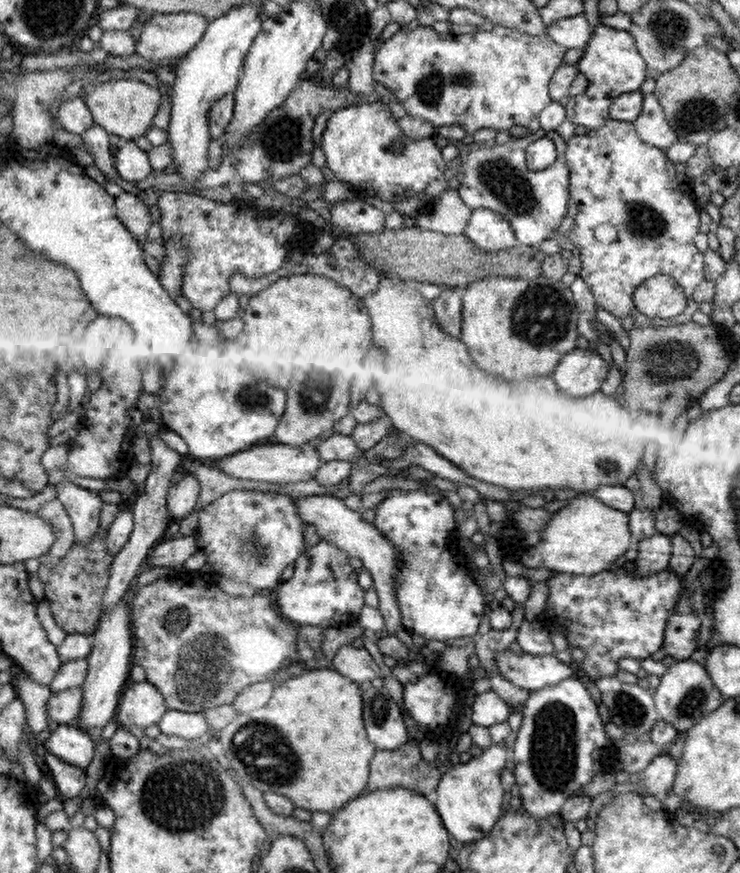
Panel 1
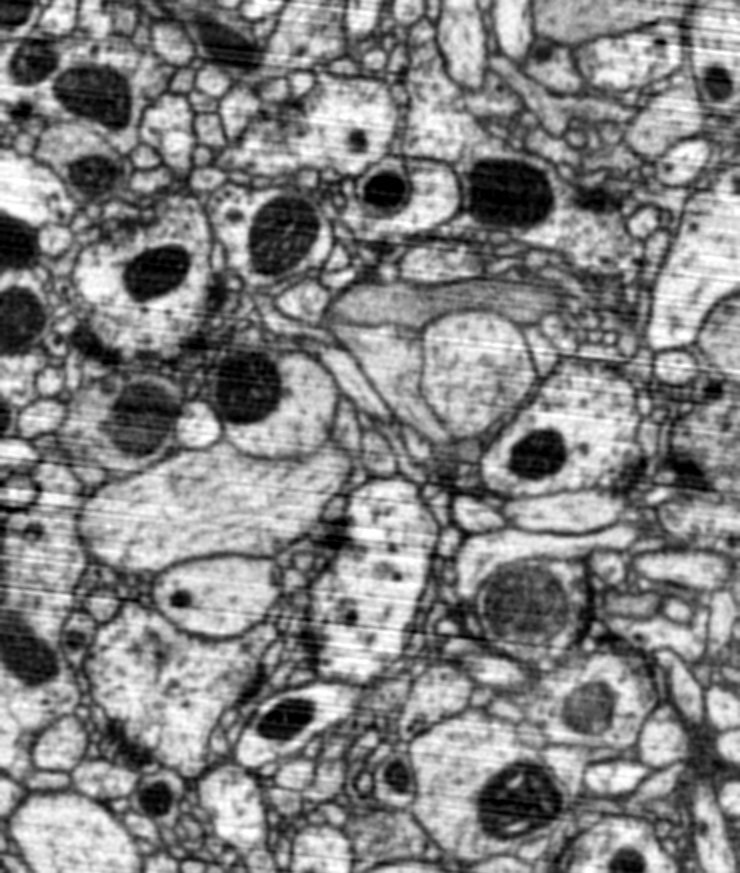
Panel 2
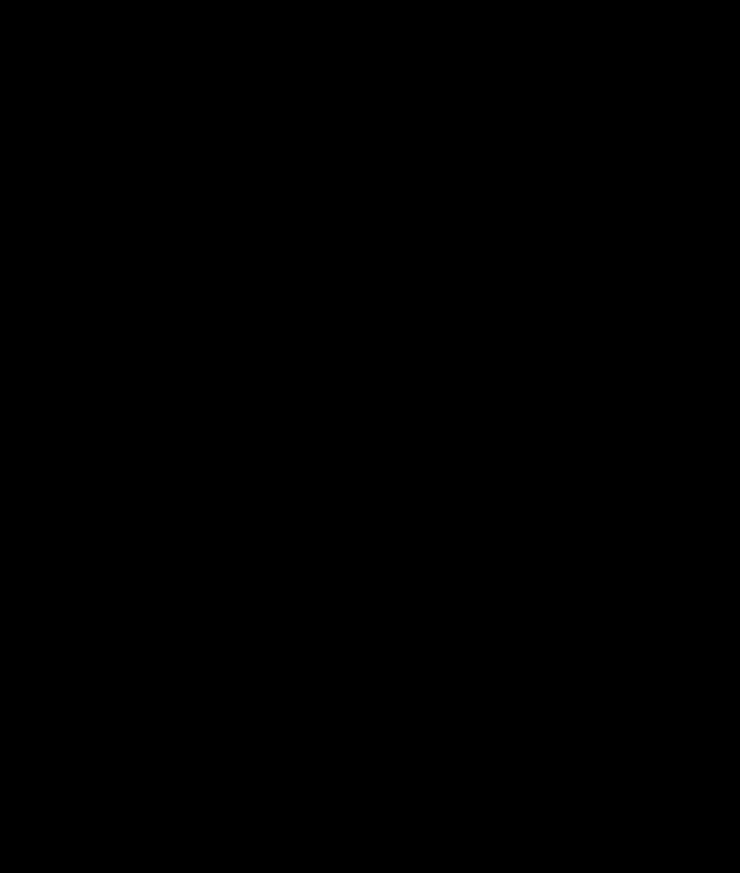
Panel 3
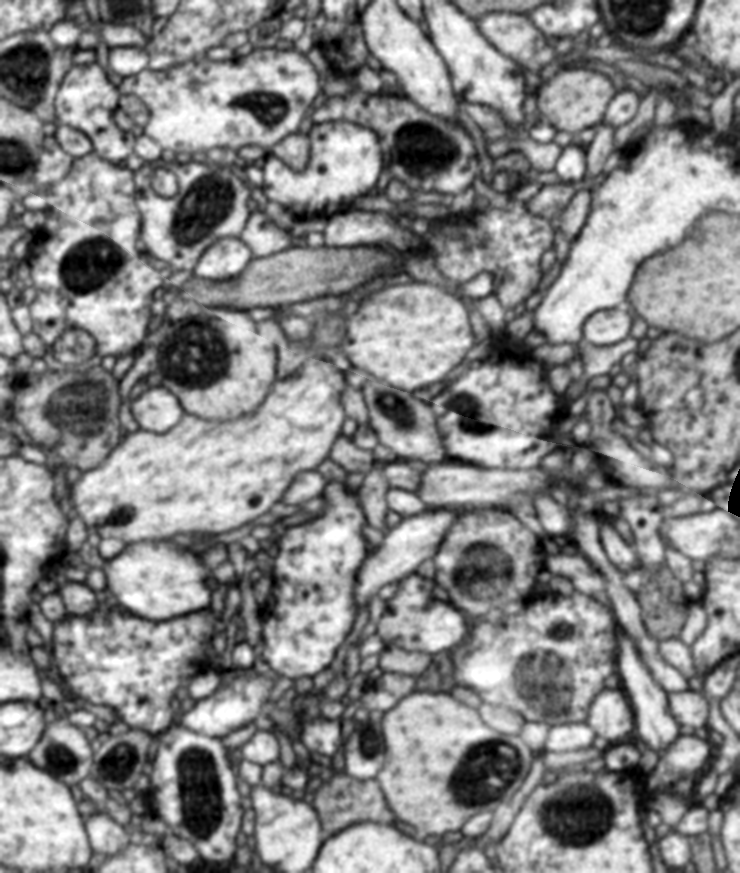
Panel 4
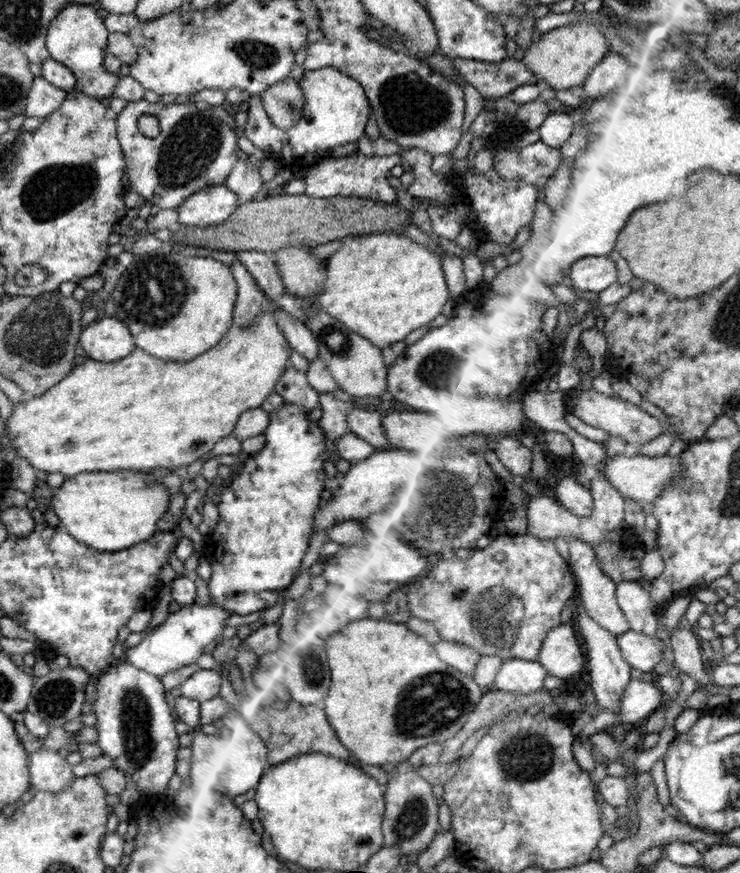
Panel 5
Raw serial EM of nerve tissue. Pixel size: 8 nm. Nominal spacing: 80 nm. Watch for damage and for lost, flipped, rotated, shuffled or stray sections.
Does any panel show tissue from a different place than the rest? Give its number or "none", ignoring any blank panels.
none

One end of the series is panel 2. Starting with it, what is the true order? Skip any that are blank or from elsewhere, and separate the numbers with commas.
2, 5, 4, 1

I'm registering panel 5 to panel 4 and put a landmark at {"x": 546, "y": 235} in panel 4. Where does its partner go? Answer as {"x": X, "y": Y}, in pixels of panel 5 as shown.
{"x": 527, "y": 197}

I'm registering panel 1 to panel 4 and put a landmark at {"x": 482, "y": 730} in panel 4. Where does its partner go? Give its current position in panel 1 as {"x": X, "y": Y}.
{"x": 265, "y": 709}

